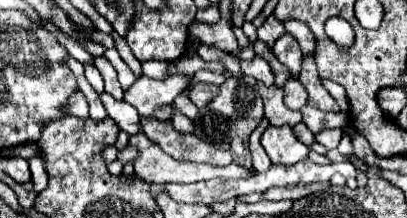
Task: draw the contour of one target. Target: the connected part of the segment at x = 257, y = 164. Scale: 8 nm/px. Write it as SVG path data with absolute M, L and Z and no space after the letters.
M262 118L260 124L254 128L254 132L250 134L250 156L252 156L252 166L254 166L256 172L266 172L266 170L272 166L266 150L264 150L262 144L260 144L260 136L262 136L262 130L264 130L266 126L268 126L268 120Z

